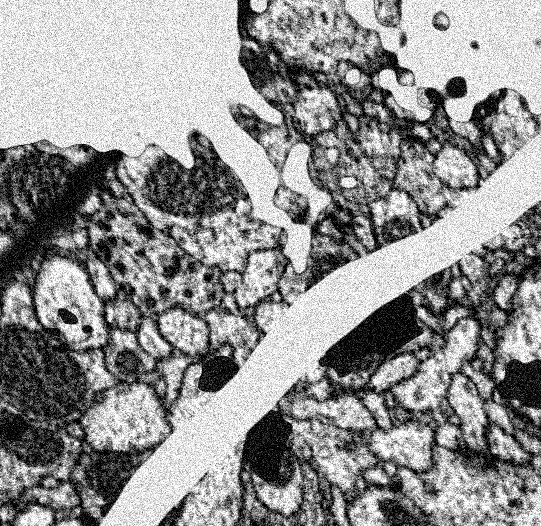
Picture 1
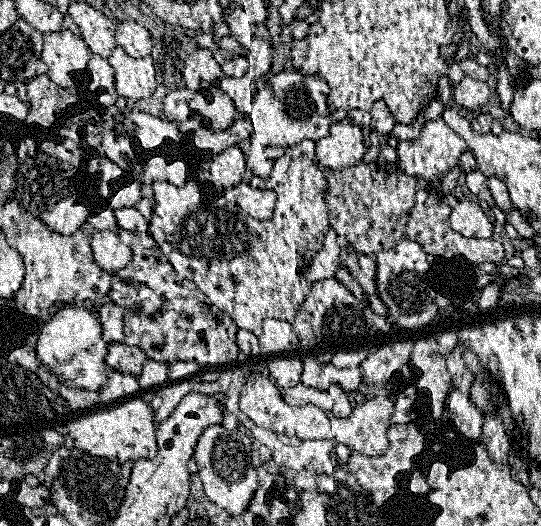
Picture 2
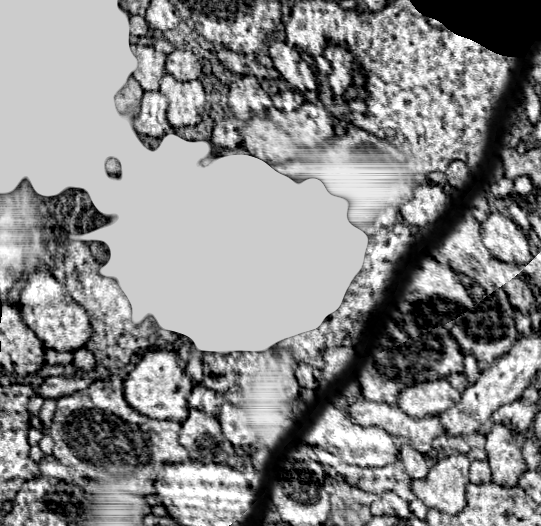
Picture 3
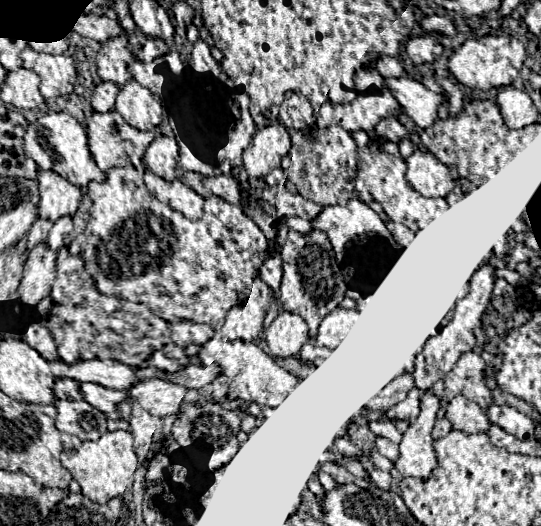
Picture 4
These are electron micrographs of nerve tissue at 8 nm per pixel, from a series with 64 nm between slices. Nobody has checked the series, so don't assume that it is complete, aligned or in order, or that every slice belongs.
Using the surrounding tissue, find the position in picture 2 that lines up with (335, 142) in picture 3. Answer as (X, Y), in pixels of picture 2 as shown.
(268, 77)

